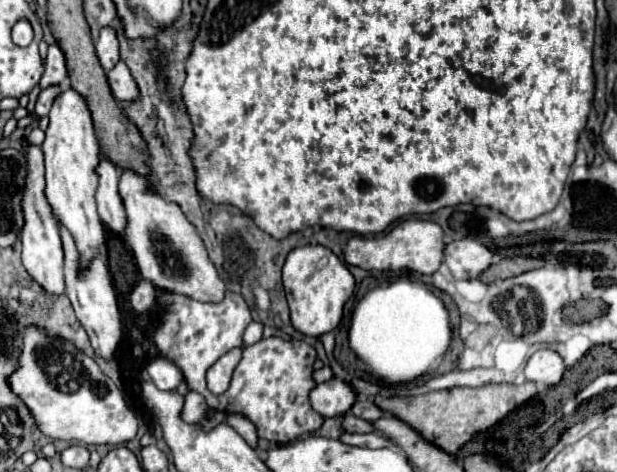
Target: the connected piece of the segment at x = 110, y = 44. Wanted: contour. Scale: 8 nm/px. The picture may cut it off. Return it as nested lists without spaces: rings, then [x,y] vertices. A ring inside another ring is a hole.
[[[103,28],[99,40],[95,42],[95,50],[99,56],[99,62],[105,72],[109,72],[119,62],[119,40],[117,34],[111,28]]]

